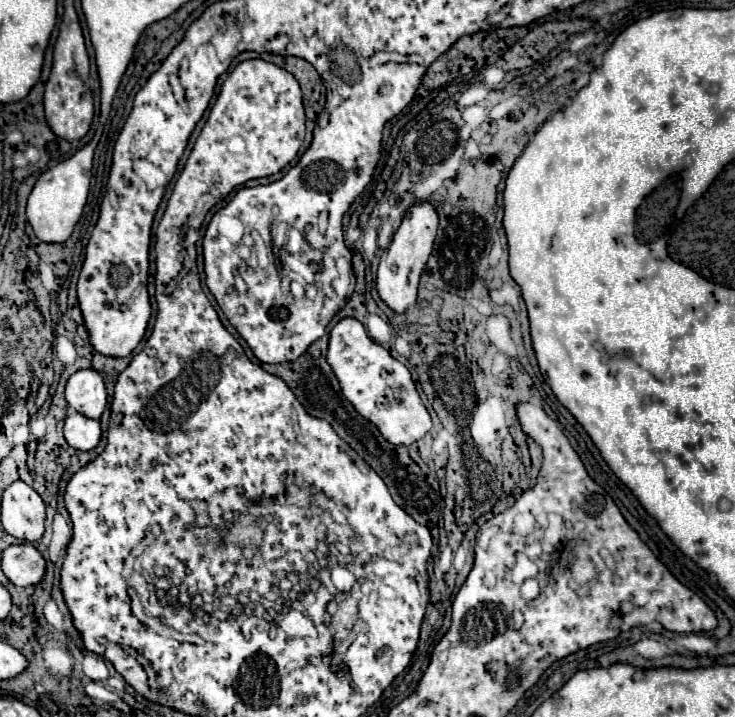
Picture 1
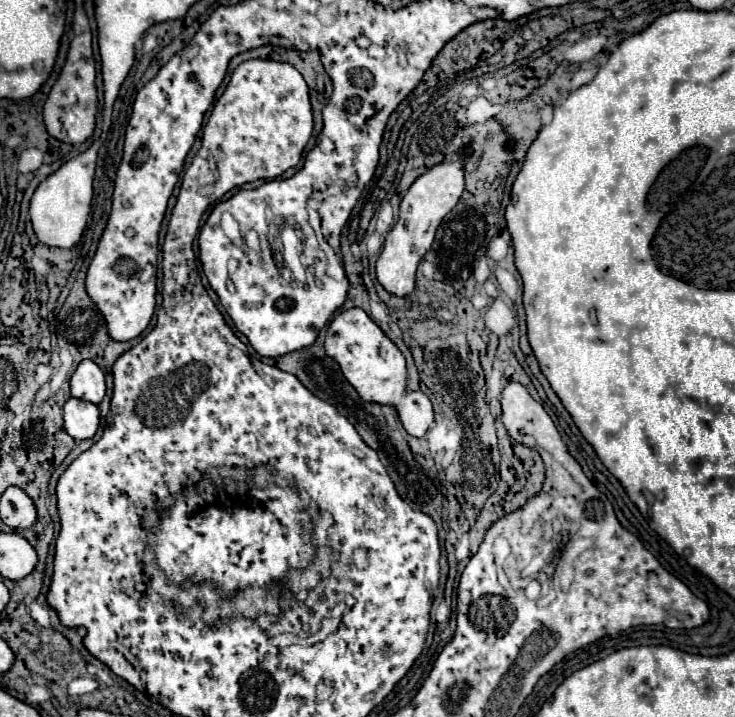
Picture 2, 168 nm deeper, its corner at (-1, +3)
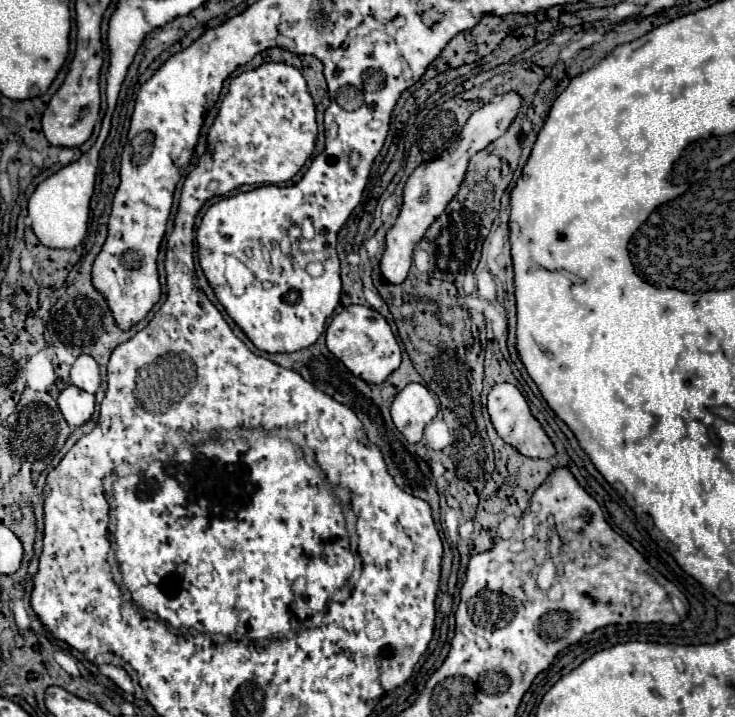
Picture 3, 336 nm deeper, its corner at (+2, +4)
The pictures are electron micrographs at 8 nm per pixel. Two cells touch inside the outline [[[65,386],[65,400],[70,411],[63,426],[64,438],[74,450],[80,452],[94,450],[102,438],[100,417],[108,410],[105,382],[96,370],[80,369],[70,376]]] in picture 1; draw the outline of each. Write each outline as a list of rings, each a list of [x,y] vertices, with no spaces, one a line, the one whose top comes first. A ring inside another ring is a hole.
[[[77,370],[65,386],[68,410],[97,421],[108,410],[105,382],[96,370]]]
[[[76,411],[68,412],[63,429],[66,442],[80,452],[94,450],[102,438],[99,421],[84,417]]]

